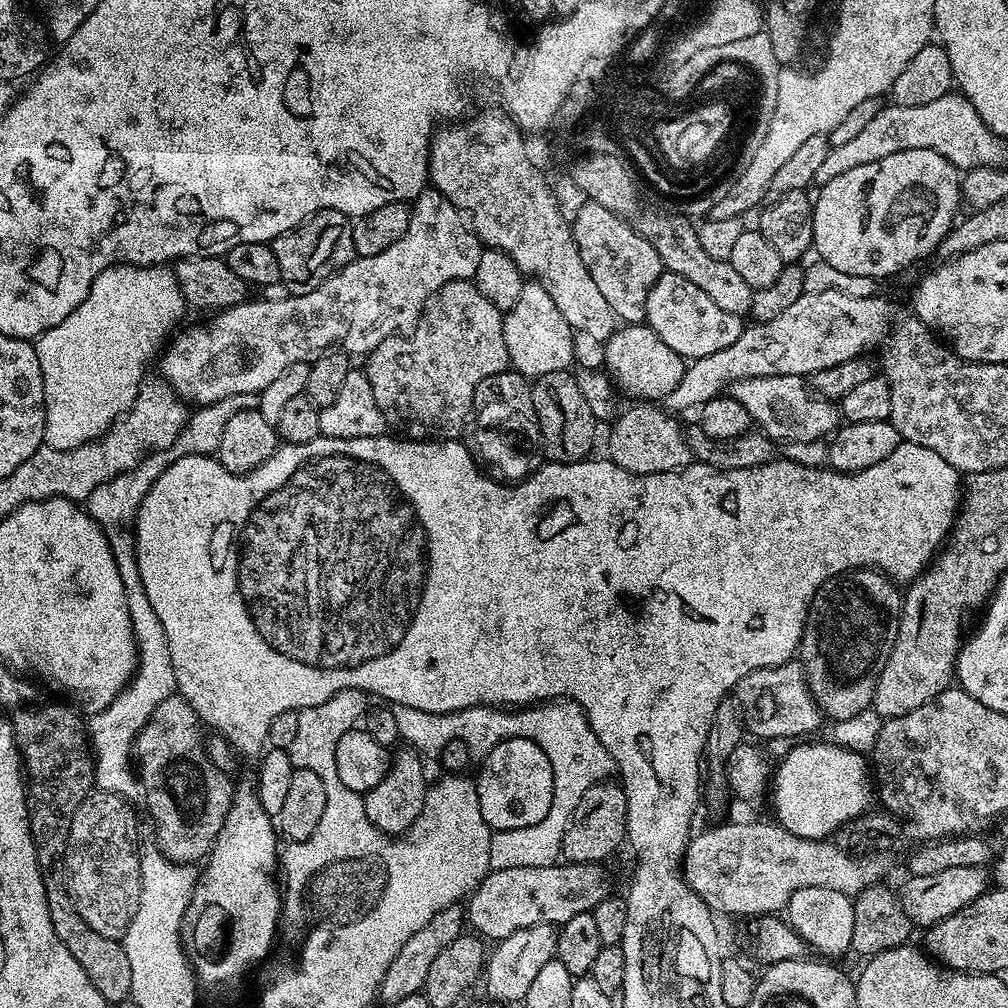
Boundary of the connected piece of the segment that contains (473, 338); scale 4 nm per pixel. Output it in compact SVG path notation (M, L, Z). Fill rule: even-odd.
M451 280L432 297L413 332L386 338L373 352L367 353L366 360L368 365L363 365L362 371L370 378L370 386L374 386L378 410L382 410L389 425L393 429L396 427L395 431L401 437L425 442L454 440L461 435L459 432L463 428L465 431L478 400L478 389L484 380L509 371L504 317L501 309L485 298L472 280Z

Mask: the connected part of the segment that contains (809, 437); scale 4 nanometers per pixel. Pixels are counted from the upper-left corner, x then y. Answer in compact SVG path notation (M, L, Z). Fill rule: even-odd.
M751 376L745 380L733 380L730 394L750 414L753 425L771 437L773 441L802 440L806 444L820 442L835 433L842 417L837 405L817 392L802 376Z

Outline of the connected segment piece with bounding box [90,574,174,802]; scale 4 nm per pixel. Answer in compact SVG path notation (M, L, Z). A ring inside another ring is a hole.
M128 574L124 578L124 593L128 595L132 609L132 624L136 629L138 640L143 647L138 652L138 671L133 675L129 685L123 692L118 693L114 702L108 708L103 708L99 714L90 720L90 744L94 749L95 765L98 769L98 788L102 792L117 792L129 802L136 801L139 791L131 790L132 785L139 787L141 779L134 767L134 745L136 736L146 726L148 719L173 696L174 677L172 674L171 656L157 654L167 636L162 622L156 617L155 610L147 596L147 586L139 574ZM144 644L148 648L144 648Z

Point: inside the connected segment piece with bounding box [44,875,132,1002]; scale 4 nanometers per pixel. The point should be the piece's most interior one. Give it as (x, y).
(103, 957)

